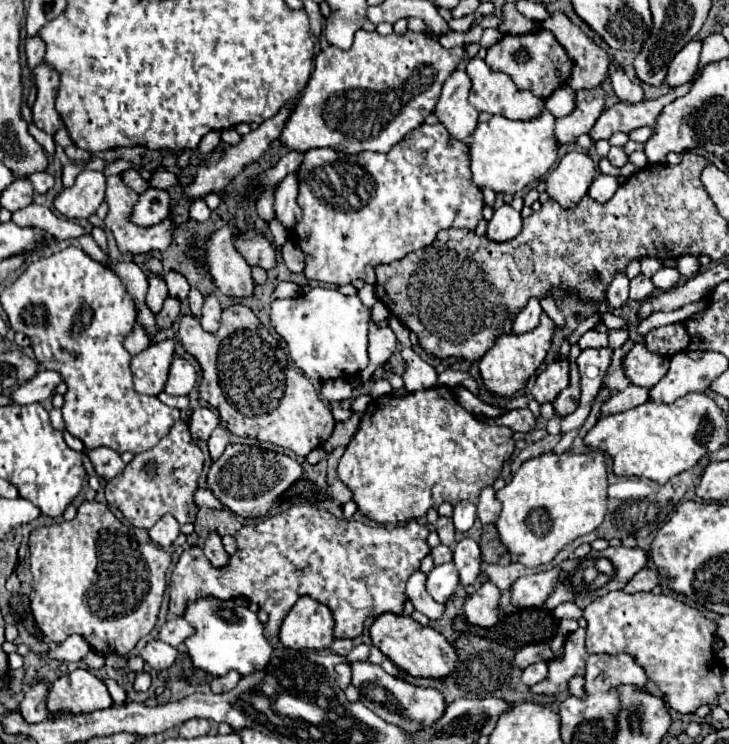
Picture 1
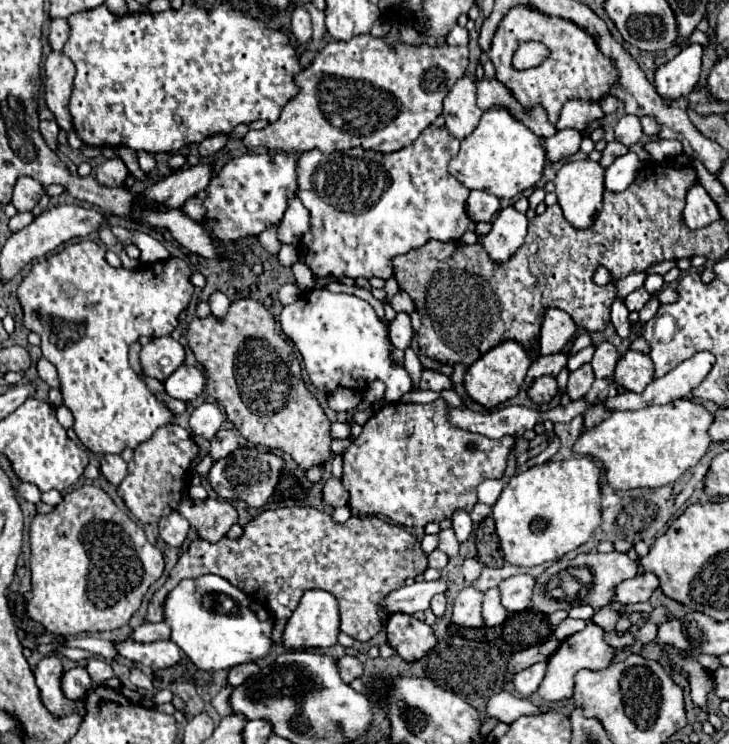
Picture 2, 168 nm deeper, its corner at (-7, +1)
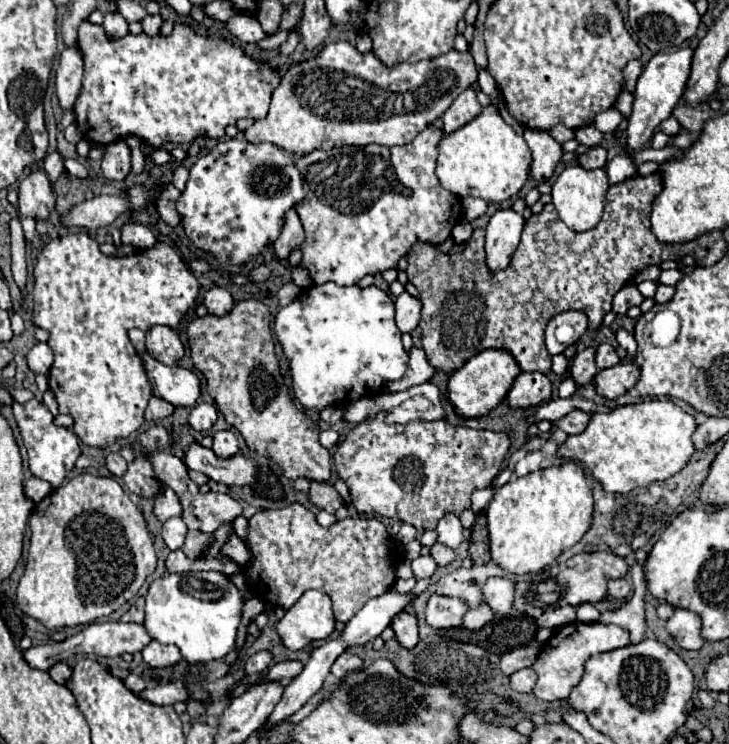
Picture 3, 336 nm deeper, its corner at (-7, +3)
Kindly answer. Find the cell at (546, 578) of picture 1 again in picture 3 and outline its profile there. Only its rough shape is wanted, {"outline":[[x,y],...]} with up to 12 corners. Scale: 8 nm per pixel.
{"outline":[[488,578],[482,586],[484,602],[498,614],[508,614],[514,582]]}

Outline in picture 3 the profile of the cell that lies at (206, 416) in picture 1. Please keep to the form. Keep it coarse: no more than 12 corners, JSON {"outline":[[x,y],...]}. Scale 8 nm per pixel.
{"outline":[[198,402],[190,412],[190,426],[198,432],[216,422],[216,408]]}

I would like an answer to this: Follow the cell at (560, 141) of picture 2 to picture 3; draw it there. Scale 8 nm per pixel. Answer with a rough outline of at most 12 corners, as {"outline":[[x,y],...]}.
{"outline":[[524,130],[530,178],[546,182],[562,146],[542,130]]}

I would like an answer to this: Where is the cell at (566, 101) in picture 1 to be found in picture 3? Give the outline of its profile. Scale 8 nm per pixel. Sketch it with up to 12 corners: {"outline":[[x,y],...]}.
{"outline":[[620,110],[600,112],[594,126],[600,132],[614,132],[624,120]]}

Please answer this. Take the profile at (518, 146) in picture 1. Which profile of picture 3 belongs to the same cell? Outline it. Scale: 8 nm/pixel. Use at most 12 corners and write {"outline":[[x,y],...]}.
{"outline":[[490,104],[438,144],[452,194],[504,202],[532,154]]}

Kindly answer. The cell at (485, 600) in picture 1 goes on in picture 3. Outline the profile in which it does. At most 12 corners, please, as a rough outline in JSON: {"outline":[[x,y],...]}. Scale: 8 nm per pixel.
{"outline":[[432,594],[428,626],[456,628],[468,606],[460,598]]}

